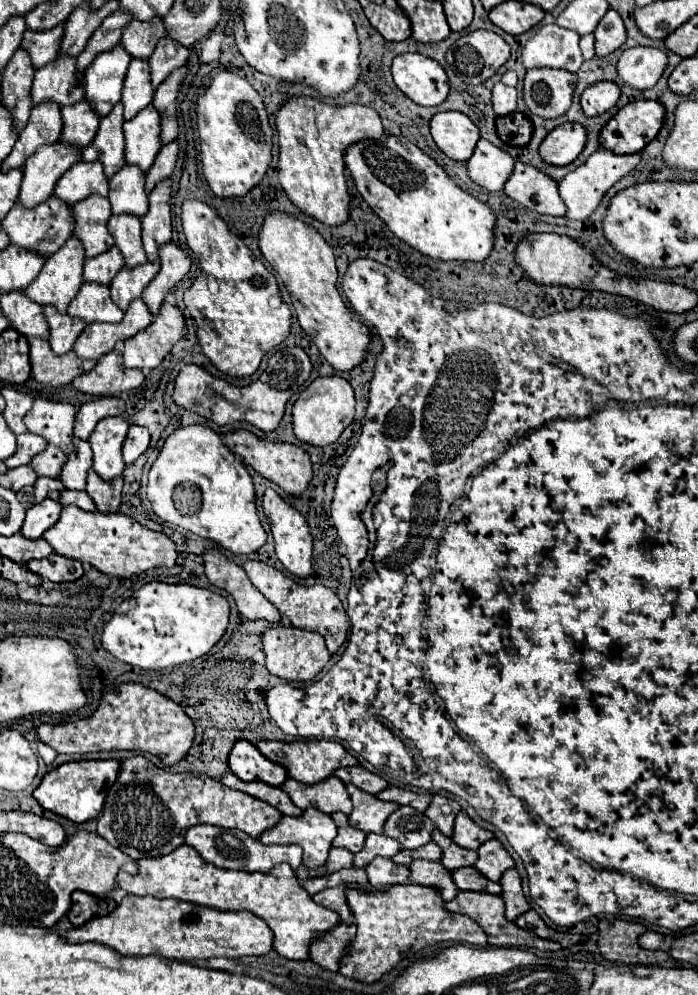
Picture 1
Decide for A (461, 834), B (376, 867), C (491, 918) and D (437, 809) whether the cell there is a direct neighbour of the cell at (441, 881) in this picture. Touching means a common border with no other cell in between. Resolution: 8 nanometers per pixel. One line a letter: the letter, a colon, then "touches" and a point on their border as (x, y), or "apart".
A: apart
B: touches (409, 873)
C: touches (454, 897)
D: apart

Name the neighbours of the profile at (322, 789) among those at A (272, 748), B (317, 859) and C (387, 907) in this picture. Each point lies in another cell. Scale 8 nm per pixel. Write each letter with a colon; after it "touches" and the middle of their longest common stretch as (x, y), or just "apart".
A: touches (306, 783)
B: touches (317, 808)
C: apart

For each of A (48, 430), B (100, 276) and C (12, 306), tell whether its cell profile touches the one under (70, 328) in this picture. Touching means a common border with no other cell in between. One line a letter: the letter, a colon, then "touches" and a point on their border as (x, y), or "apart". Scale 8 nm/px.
A: apart
B: apart
C: touches (45, 321)

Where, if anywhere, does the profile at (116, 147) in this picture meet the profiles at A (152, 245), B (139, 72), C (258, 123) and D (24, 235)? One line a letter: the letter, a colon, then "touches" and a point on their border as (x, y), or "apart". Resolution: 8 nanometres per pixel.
A: apart
B: touches (122, 110)
C: apart
D: apart

